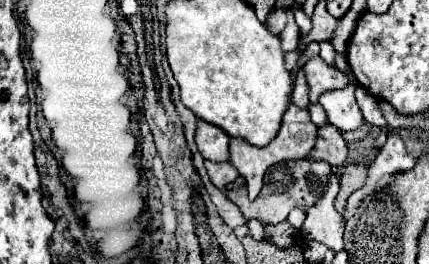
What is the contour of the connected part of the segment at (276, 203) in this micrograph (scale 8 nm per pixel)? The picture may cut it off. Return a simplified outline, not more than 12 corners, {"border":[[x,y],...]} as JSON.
{"border":[[312,159],[268,169],[254,201],[226,191],[246,219],[286,221],[328,189],[332,167]]}

